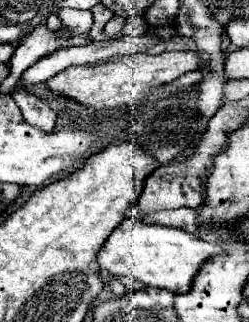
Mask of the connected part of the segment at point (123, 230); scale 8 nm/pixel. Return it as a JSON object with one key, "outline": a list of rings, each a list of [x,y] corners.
{"outline":[[[125,218],[97,254],[97,262],[109,274],[129,276],[145,286],[165,288],[173,294],[187,294],[201,266],[221,254],[225,254],[221,246],[203,242],[179,228],[145,224],[139,218]]]}

